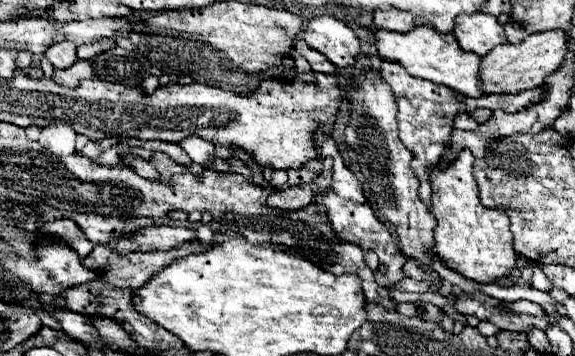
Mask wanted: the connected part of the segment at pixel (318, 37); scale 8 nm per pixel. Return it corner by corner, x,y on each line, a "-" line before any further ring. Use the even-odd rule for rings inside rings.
332,16
312,18
304,32
304,40
338,68
354,66
360,54
360,42
354,30

